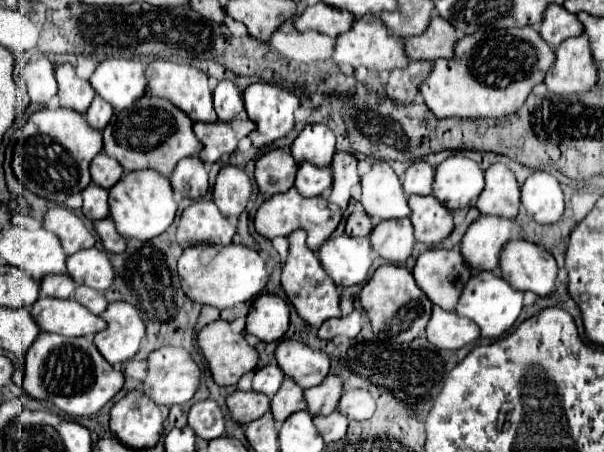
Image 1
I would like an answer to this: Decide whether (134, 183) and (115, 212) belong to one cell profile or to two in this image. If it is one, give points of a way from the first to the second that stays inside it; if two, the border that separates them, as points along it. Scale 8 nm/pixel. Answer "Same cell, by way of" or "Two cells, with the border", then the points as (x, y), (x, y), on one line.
Same cell, by way of (134, 209), (120, 208)

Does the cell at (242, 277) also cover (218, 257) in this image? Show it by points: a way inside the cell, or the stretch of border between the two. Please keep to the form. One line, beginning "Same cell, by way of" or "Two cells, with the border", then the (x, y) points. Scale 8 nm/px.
Same cell, by way of (231, 269)

